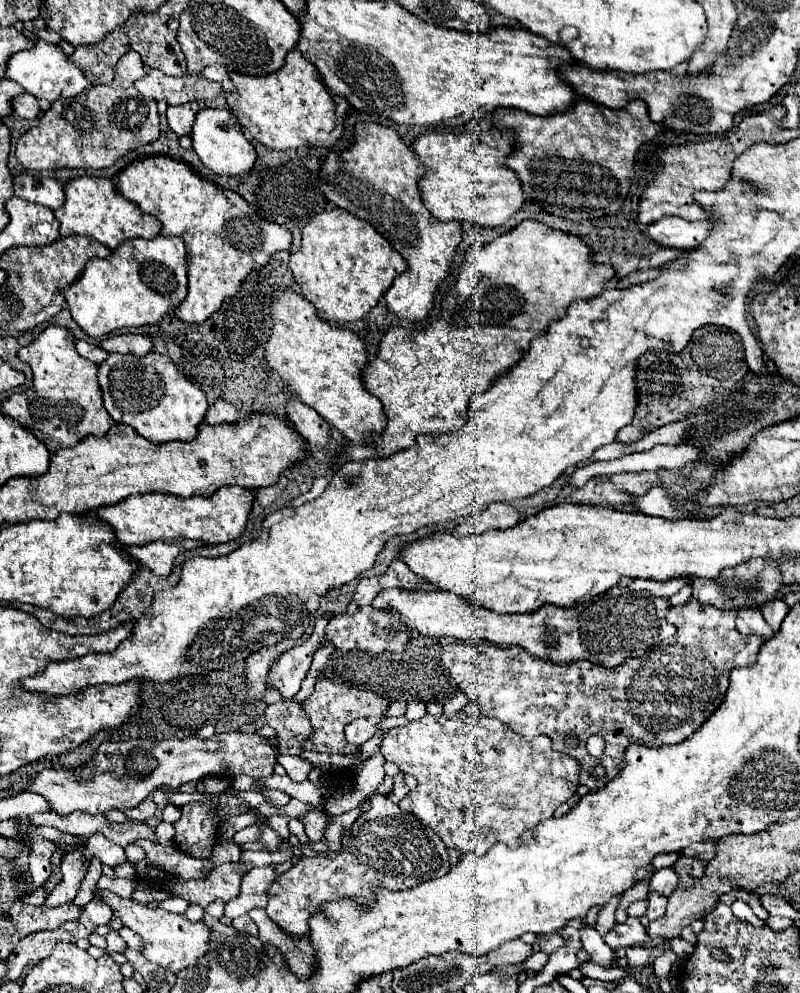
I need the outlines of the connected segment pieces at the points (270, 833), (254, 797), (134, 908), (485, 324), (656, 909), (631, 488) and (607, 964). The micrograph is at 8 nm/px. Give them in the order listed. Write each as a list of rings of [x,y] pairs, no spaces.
[[[261,818],[257,824],[261,826],[261,836],[259,836],[259,842],[263,844],[263,848],[265,848],[265,850],[269,850],[269,852],[279,850],[279,848],[281,848],[281,844],[283,844],[283,838],[281,838],[275,830],[271,830],[271,828],[267,826],[265,818]]]
[[[229,787],[225,791],[225,794],[234,794],[238,796],[240,799],[245,801],[251,809],[255,808],[260,803],[266,802],[260,791],[240,791]]]
[[[109,890],[97,892],[97,894],[113,910],[113,916],[123,922],[123,926],[131,928],[133,932],[137,932],[143,938],[143,956],[149,962],[159,964],[159,966],[167,968],[169,972],[177,974],[177,970],[197,964],[197,958],[203,956],[203,952],[207,952],[209,930],[203,922],[193,924],[181,914],[171,914],[161,908],[149,908],[145,904],[131,900],[131,898],[119,898],[117,894],[113,894]]]
[[[523,220],[493,242],[471,248],[459,268],[455,286],[441,302],[441,316],[425,328],[391,326],[379,342],[379,356],[363,368],[363,386],[381,400],[387,416],[383,432],[371,434],[375,450],[379,452],[377,458],[387,458],[411,448],[419,434],[435,436],[459,430],[473,394],[485,392],[499,374],[515,366],[529,350],[529,342],[541,336],[549,328],[549,322],[561,320],[573,300],[595,298],[613,278],[615,272],[611,266],[591,264],[591,248],[581,238],[553,230],[537,220]]]
[[[651,894],[651,896],[649,896],[647,918],[649,918],[649,920],[657,920],[657,918],[665,916],[665,908],[667,908],[667,898],[665,898],[665,896],[659,896],[659,894]]]
[[[633,472],[633,474],[617,474],[611,478],[615,484],[619,484],[623,490],[643,496],[651,486],[661,484],[661,478],[655,472]]]
[[[581,928],[581,942],[583,942],[583,948],[589,954],[589,960],[593,964],[599,964],[603,968],[611,968],[611,964],[615,960],[615,952],[603,942],[603,938],[599,936],[597,930]]]

